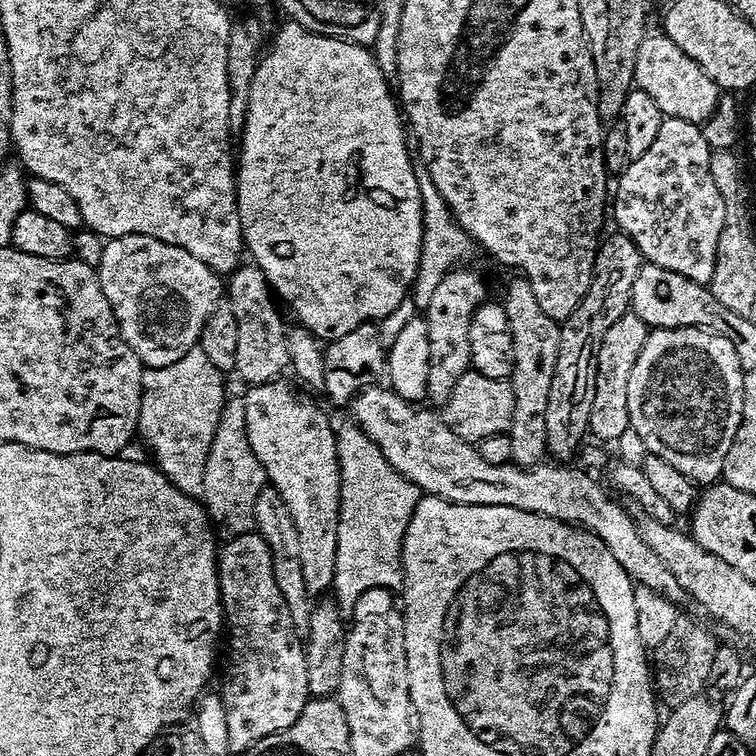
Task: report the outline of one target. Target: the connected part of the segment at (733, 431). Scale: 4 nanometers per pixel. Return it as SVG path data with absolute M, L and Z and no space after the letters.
M654 328L646 338L646 346L642 346L642 354L638 354L638 362L634 362L634 370L630 370L630 383L626 390L626 406L630 406L630 427L636 431L638 438L648 447L649 453L658 458L666 458L674 470L678 470L689 480L700 486L707 486L719 481L724 475L726 454L730 454L730 446L738 434L738 426L742 422L742 406L744 405L745 371L740 367L740 359L736 347L725 336L718 332L710 332L706 328Z

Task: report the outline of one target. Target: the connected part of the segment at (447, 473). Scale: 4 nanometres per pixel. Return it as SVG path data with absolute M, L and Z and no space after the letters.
M380 387L363 388L356 395L350 404L351 419L376 443L378 450L382 450L386 462L390 462L398 474L417 484L421 493L459 504L514 506L518 510L575 524L593 532L637 585L650 586L673 602L685 599L678 578L662 566L662 558L658 558L640 537L637 521L632 521L631 514L618 501L608 497L607 490L592 477L595 475L580 466L568 468L572 466L564 462L541 462L532 468L486 462L477 445L458 438L458 434L446 426L443 415L423 412L420 406L402 398L391 387Z

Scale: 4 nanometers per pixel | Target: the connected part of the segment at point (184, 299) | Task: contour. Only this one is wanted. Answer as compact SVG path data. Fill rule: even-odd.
M142 234L111 237L102 250L98 275L102 294L106 294L106 302L110 302L124 341L138 354L140 363L149 368L168 366L197 347L200 331L222 300L221 273L206 266L202 258L194 258L190 250L182 250L182 246Z

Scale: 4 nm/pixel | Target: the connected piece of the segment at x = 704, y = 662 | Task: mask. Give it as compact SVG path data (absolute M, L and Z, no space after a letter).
M684 614L677 615L674 629L652 652L652 673L657 697L663 703L665 700L668 706L675 706L701 695L707 687L717 645L717 639L714 640L702 625Z

